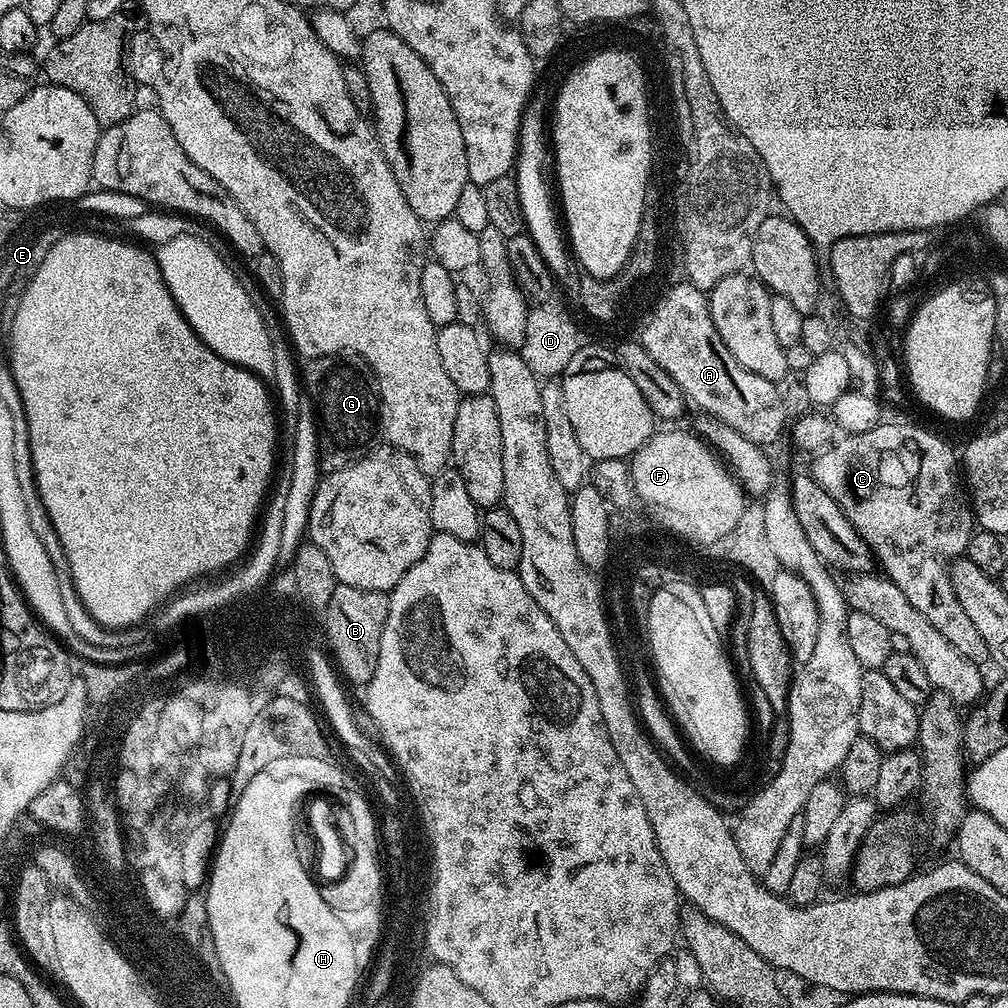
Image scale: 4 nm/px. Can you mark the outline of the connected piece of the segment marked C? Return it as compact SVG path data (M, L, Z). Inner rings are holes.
M881 422L876 428L866 430L865 433L854 433L845 435L842 440L831 445L827 450L821 451L815 457L810 468L810 475L816 479L818 486L822 486L822 490L826 490L826 494L830 494L840 504L840 509L846 514L846 518L850 518L850 522L854 526L854 530L858 530L858 534L868 543L868 547L872 549L872 555L875 563L880 564L879 571L887 575L889 580L894 582L894 586L898 586L898 590L902 590L902 594L906 594L910 606L914 606L914 610L920 613L930 621L930 626L934 626L934 630L938 630L938 634L942 634L942 638L946 638L946 642L950 642L950 646L954 646L954 650L958 650L958 654L966 654L966 658L970 658L975 664L983 665L989 659L986 650L986 641L982 639L982 634L978 634L974 622L970 622L970 617L962 610L962 605L958 603L958 597L954 595L954 586L948 577L949 565L944 564L944 556L947 558L956 558L961 554L967 553L968 543L974 531L974 513L970 507L969 501L966 499L966 488L962 483L962 472L958 467L958 456L952 453L952 448L940 436L935 436L932 432L927 432L924 428L915 428L912 424L887 424Z

